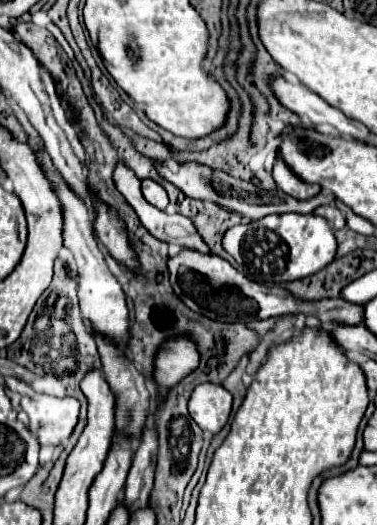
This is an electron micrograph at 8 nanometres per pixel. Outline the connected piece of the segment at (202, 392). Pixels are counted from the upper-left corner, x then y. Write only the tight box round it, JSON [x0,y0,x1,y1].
[188,384,232,434]

